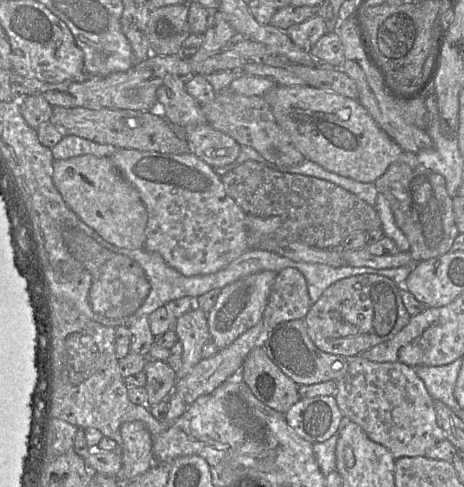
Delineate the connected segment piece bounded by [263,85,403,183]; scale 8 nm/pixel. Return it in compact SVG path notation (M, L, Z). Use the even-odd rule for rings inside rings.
M276 85L264 96L279 126L289 135L294 146L305 157L324 169L356 180L372 183L402 154L402 148L384 131L358 100L332 91L309 86Z

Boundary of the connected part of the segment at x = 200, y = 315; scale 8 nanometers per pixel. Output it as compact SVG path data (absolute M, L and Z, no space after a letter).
M195 308L180 316L174 330L182 343L181 366L176 371L177 380L188 375L202 359L202 347L210 340L208 314Z

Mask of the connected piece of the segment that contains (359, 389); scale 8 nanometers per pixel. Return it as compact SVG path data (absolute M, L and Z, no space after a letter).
M362 355L347 359L347 372L337 382L334 395L343 417L358 424L371 440L386 447L395 460L401 457L425 456L430 448L446 439L443 429L437 423L434 400L417 375L415 367L401 362L373 362Z

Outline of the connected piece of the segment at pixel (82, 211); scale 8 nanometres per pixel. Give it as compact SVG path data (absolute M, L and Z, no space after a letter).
M81 155L57 159L53 181L68 207L108 243L124 249L144 249L148 214L139 192L119 172L110 157Z

